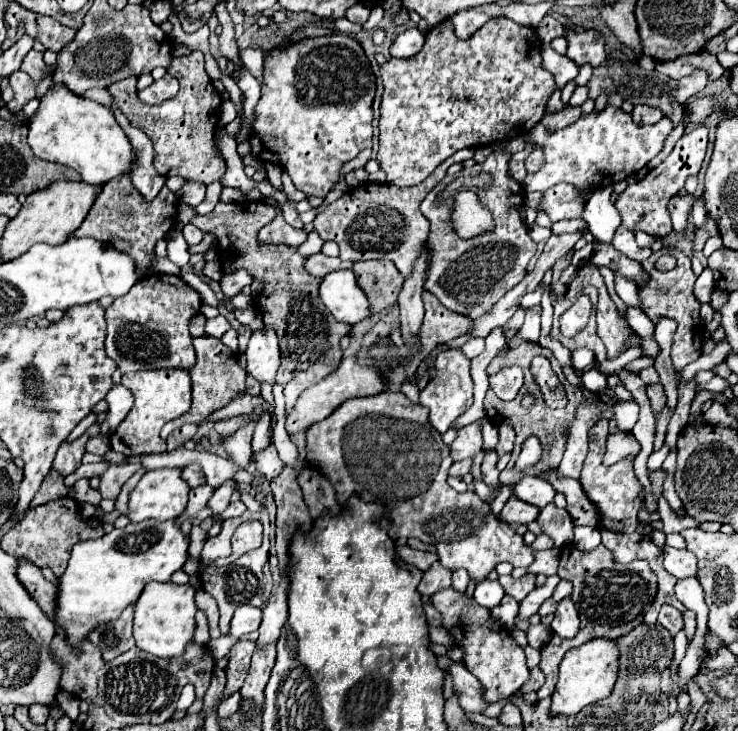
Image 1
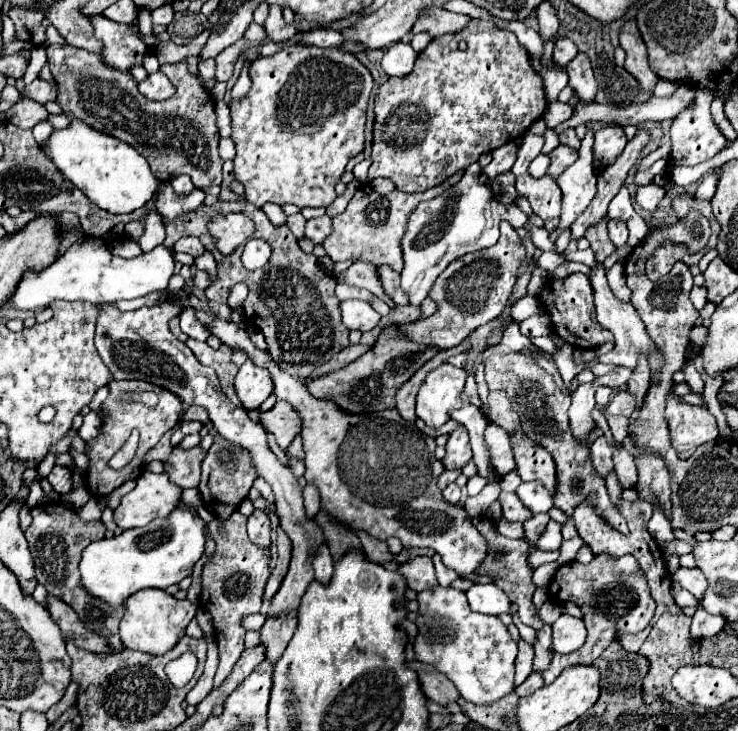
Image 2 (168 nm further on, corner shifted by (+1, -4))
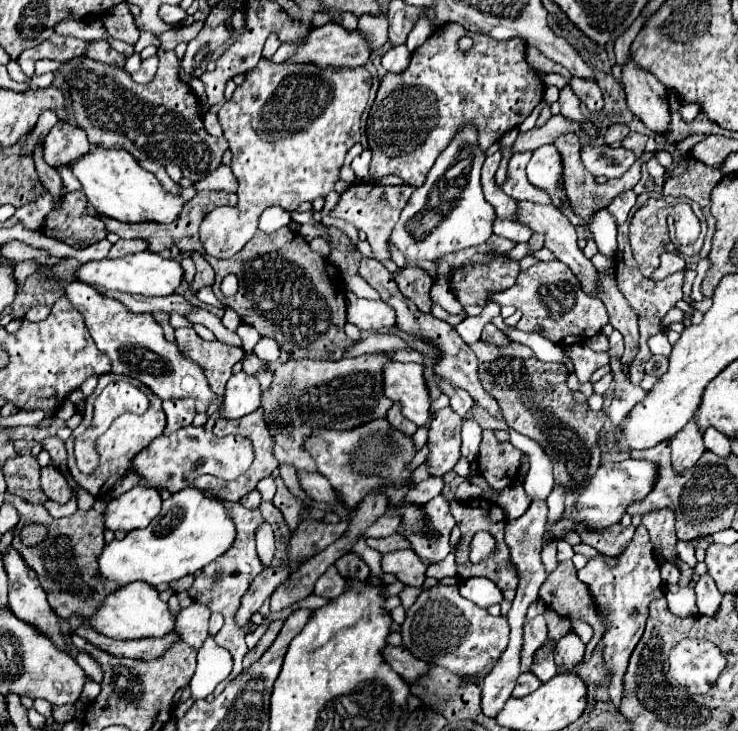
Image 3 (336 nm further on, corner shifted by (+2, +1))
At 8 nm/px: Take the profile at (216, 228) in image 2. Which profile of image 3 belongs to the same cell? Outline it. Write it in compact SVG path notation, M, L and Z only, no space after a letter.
M260 58L260 62L246 74L244 82L240 86L236 86L232 98L228 102L224 102L224 106L218 112L220 124L224 128L224 138L228 140L230 152L232 152L230 168L232 168L234 176L238 178L238 192L236 192L238 194L238 204L236 204L236 208L214 208L210 214L204 216L204 220L200 224L200 240L202 240L204 250L210 256L214 256L214 258L232 258L256 234L258 218L268 206L282 206L284 210L294 212L300 202L312 202L316 198L326 198L328 192L334 190L334 184L340 180L338 174L340 174L346 152L360 140L360 132L358 132L360 130L360 116L362 116L362 112L366 108L366 102L368 102L370 84L372 84L372 80L370 80L370 72L366 70L366 66L360 66L360 68L320 68L316 64L296 64L296 62L274 64L268 58Z

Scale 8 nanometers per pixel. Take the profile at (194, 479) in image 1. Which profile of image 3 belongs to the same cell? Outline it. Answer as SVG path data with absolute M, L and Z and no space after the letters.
M186 426L170 436L158 436L150 442L148 448L144 448L134 458L134 468L138 474L142 474L146 480L150 480L150 486L164 486L170 492L178 492L182 488L192 486L194 478L202 474L214 474L222 480L236 480L244 470L252 464L252 444L244 440L242 436L224 436L218 438L212 432L206 432L204 428Z

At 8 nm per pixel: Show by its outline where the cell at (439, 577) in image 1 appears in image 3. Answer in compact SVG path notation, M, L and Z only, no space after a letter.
M412 550L390 552L382 558L382 572L394 574L406 586L420 588L426 580L426 568L428 566Z

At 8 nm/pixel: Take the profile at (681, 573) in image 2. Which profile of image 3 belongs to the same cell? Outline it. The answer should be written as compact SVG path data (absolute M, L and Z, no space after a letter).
M700 576L700 580L696 582L694 586L694 592L696 592L696 604L698 604L698 610L700 614L706 614L706 616L714 616L720 602L722 602L722 594L718 592L716 588L716 582L710 578L710 576Z

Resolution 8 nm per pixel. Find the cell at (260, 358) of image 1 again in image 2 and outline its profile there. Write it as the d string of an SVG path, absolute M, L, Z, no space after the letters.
M251 361L241 365L233 385L245 411L259 409L261 403L273 393L273 381L269 373L265 373L265 369L257 369Z

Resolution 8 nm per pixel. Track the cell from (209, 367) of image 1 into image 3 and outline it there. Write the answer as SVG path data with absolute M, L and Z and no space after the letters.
M194 328L176 330L176 342L178 342L178 348L188 358L192 358L194 362L198 362L204 368L206 378L208 378L210 386L214 388L214 392L218 396L224 396L224 386L226 386L228 378L232 376L232 366L238 360L242 360L244 350L224 344L220 340L204 342L194 332Z

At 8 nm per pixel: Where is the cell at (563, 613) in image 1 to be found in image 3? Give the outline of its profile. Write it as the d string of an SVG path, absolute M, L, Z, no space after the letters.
M568 632L568 636L562 636L556 644L556 650L554 650L556 664L562 664L566 672L570 672L572 666L582 660L584 648L586 644L580 640L580 636L576 632Z

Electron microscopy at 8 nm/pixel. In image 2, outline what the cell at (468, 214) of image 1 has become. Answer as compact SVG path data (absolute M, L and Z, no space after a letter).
M477 163L469 165L463 171L459 183L445 189L439 197L419 203L409 215L407 231L401 239L405 261L405 267L401 271L401 287L403 291L407 291L411 305L421 305L421 301L429 295L429 289L437 275L447 269L451 261L495 245L499 239L501 221L508 221L515 229L525 224L525 213L516 205L499 203L489 191L489 187L479 181L479 175L481 167Z

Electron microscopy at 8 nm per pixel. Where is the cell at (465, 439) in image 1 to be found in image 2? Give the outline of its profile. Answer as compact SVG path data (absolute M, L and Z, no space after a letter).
M457 427L445 445L447 453L443 457L443 465L445 469L461 469L467 461L471 461L473 453L471 453L471 445L469 445L469 435L465 431L465 427Z

